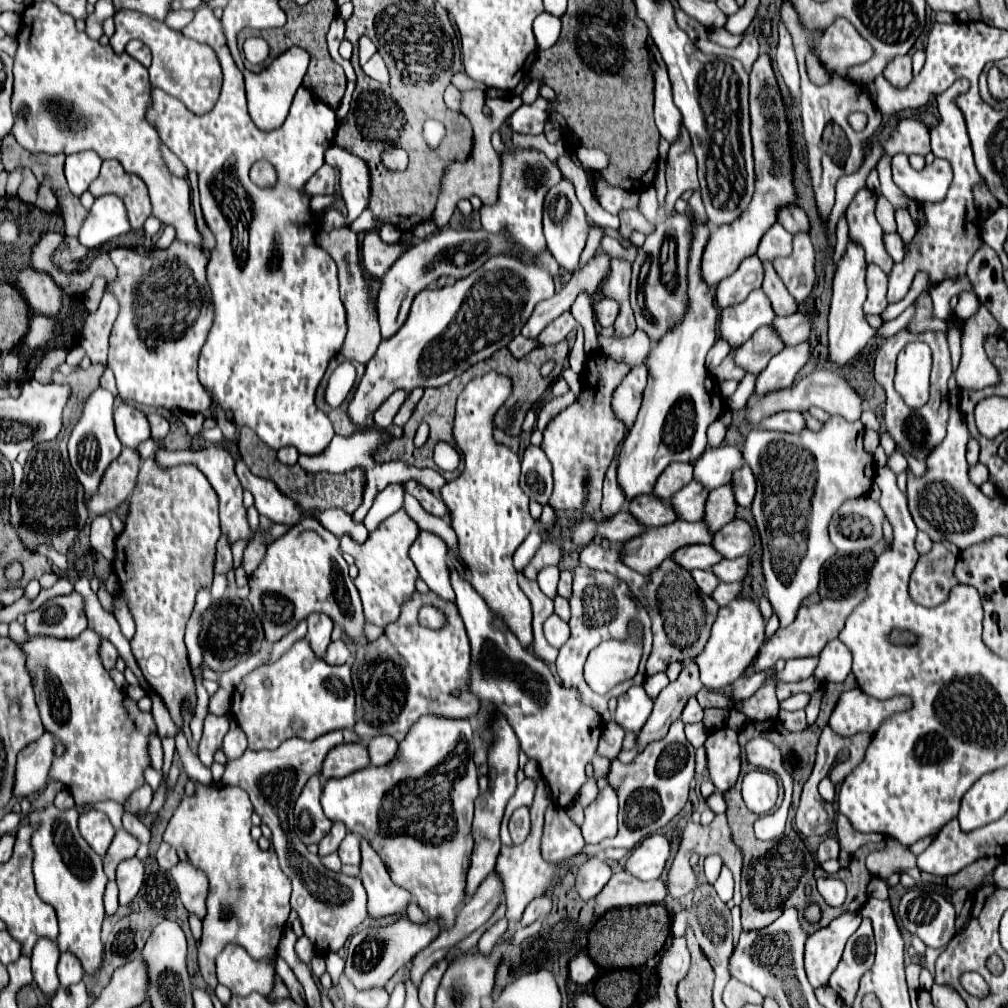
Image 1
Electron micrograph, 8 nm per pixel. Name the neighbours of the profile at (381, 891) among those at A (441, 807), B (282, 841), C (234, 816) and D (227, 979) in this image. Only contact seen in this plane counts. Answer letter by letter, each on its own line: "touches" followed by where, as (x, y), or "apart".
A: touches (387, 868)
B: touches (366, 894)
C: apart
D: apart

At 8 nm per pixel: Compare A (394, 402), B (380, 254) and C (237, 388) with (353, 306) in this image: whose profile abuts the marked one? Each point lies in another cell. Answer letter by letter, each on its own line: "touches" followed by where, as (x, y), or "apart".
A: apart
B: touches (362, 267)
C: touches (338, 286)

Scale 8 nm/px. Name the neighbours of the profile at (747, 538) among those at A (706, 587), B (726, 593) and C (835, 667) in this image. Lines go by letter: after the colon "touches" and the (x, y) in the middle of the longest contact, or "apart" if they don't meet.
A: apart
B: apart
C: apart

